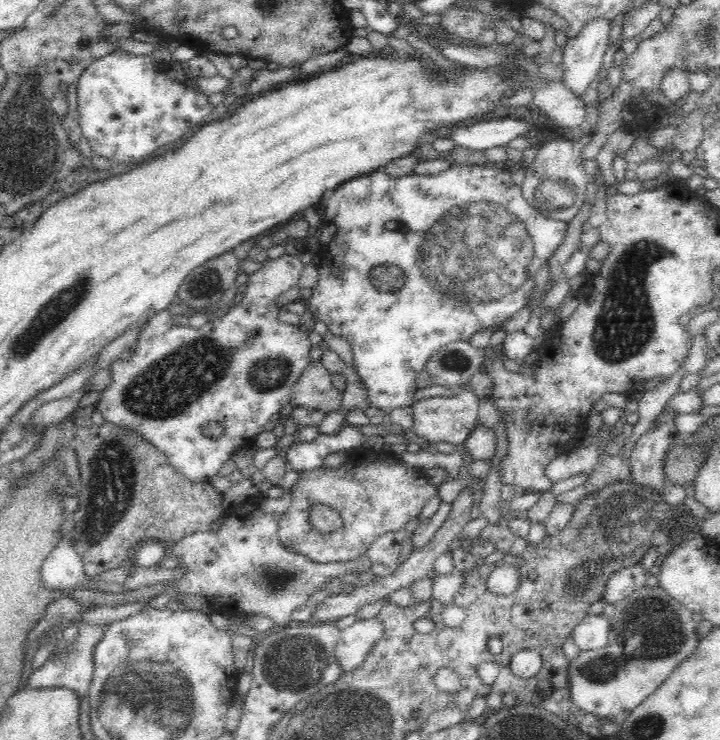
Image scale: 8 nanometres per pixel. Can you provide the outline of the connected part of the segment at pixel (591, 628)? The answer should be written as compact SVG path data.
M604 614L587 615L572 631L572 638L580 652L592 651L607 644L608 624Z

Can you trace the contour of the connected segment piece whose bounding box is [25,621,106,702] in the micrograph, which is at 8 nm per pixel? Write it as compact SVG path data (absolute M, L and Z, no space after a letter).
M82 621L78 622L79 635L73 645L60 651L53 659L47 659L45 663L35 672L30 674L28 685L25 689L48 689L48 688L68 688L76 693L79 702L87 696L87 690L91 684L92 674L94 673L94 659L92 652L96 642L104 636L106 625L89 626Z

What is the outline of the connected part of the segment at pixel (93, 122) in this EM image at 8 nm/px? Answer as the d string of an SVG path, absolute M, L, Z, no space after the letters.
M121 49L100 57L88 66L76 82L78 89L79 124L83 137L88 141L92 154L135 166L140 160L150 156L157 148L174 144L182 136L191 135L211 118L215 107L203 93L170 78L160 64L149 55L134 56Z

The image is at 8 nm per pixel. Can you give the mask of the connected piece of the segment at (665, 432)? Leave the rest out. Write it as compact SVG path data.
M664 413L655 420L657 429L652 429L636 442L628 462L628 478L626 481L634 485L650 485L654 489L665 488L662 475L662 456L677 440L674 427L674 413Z

